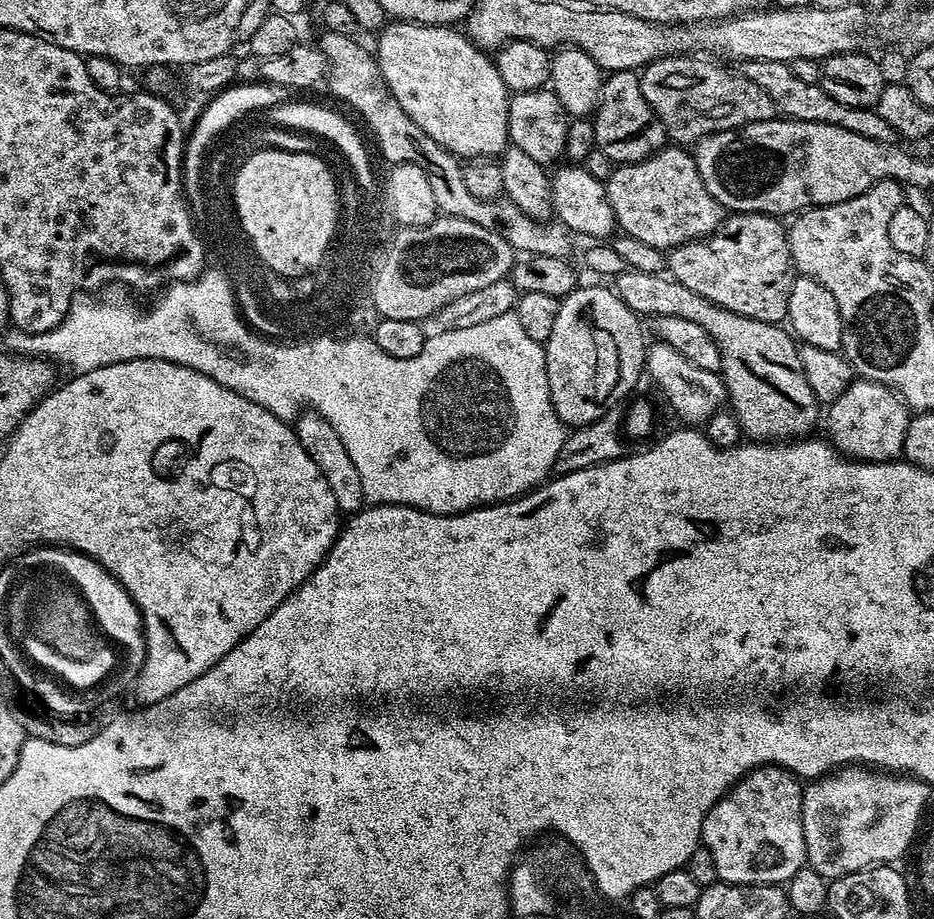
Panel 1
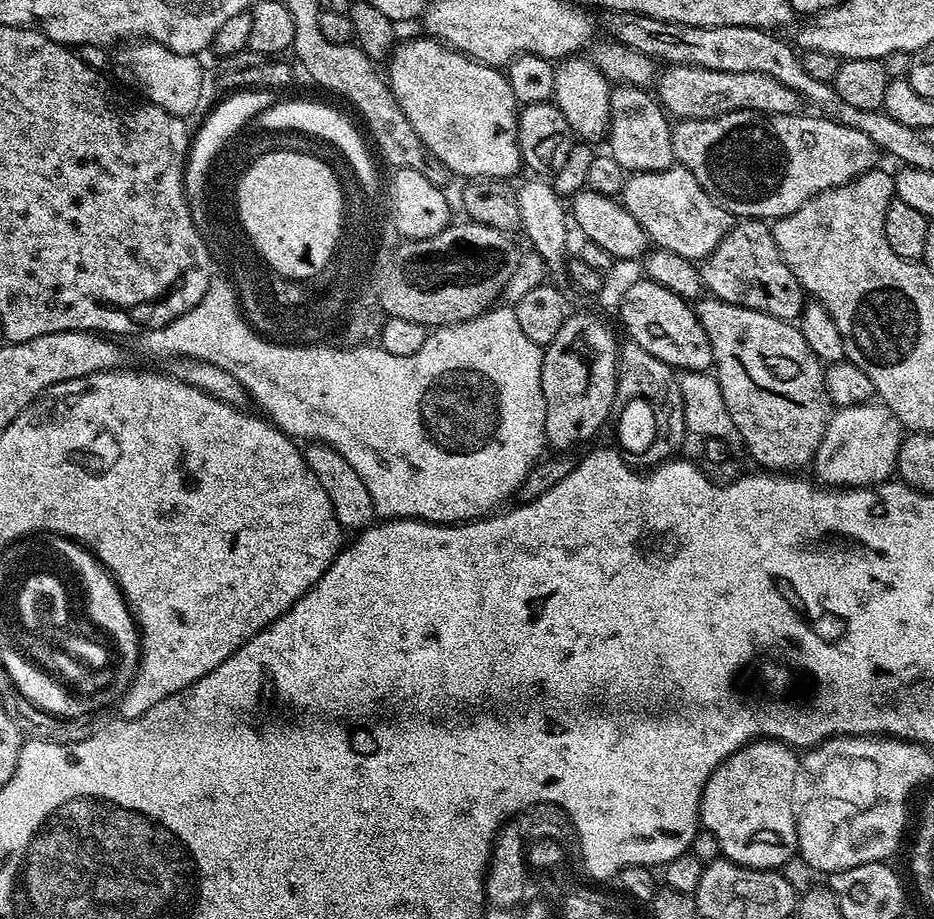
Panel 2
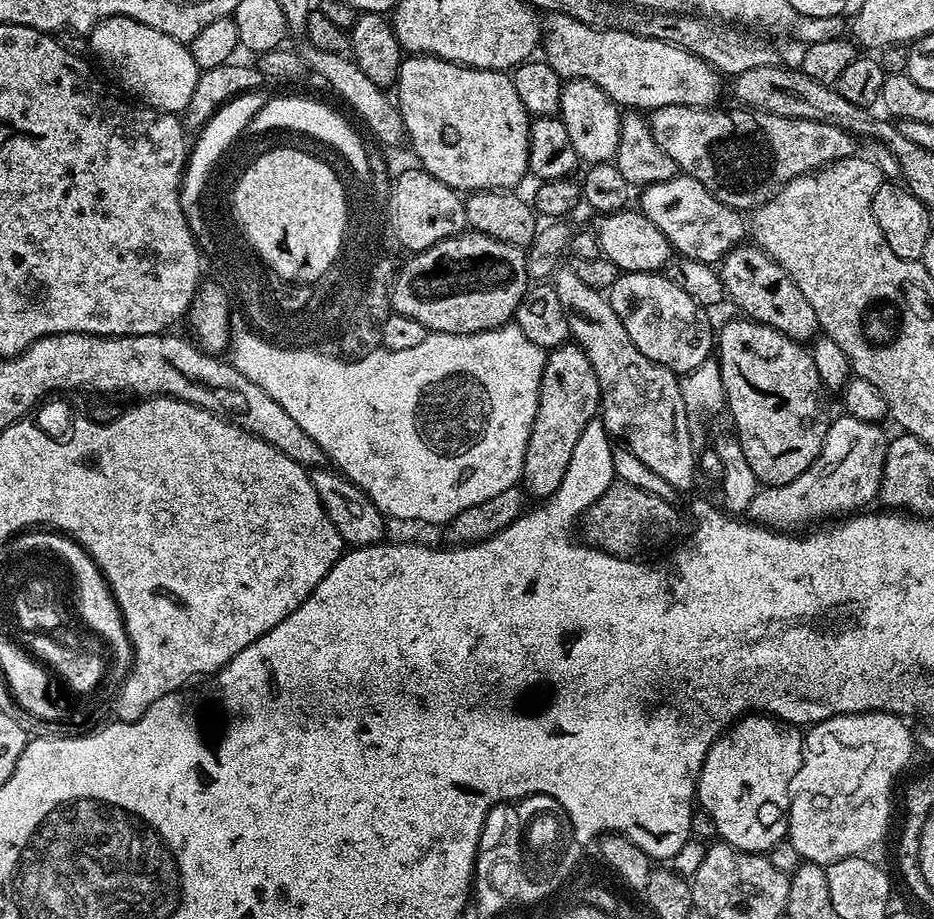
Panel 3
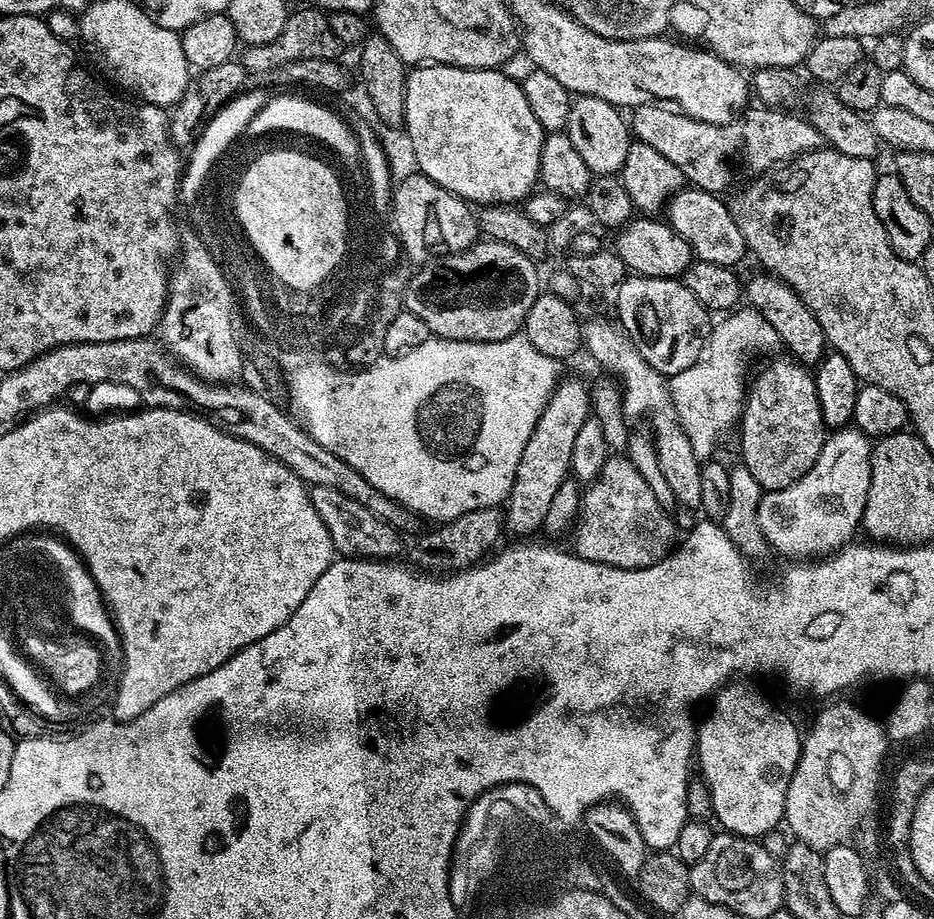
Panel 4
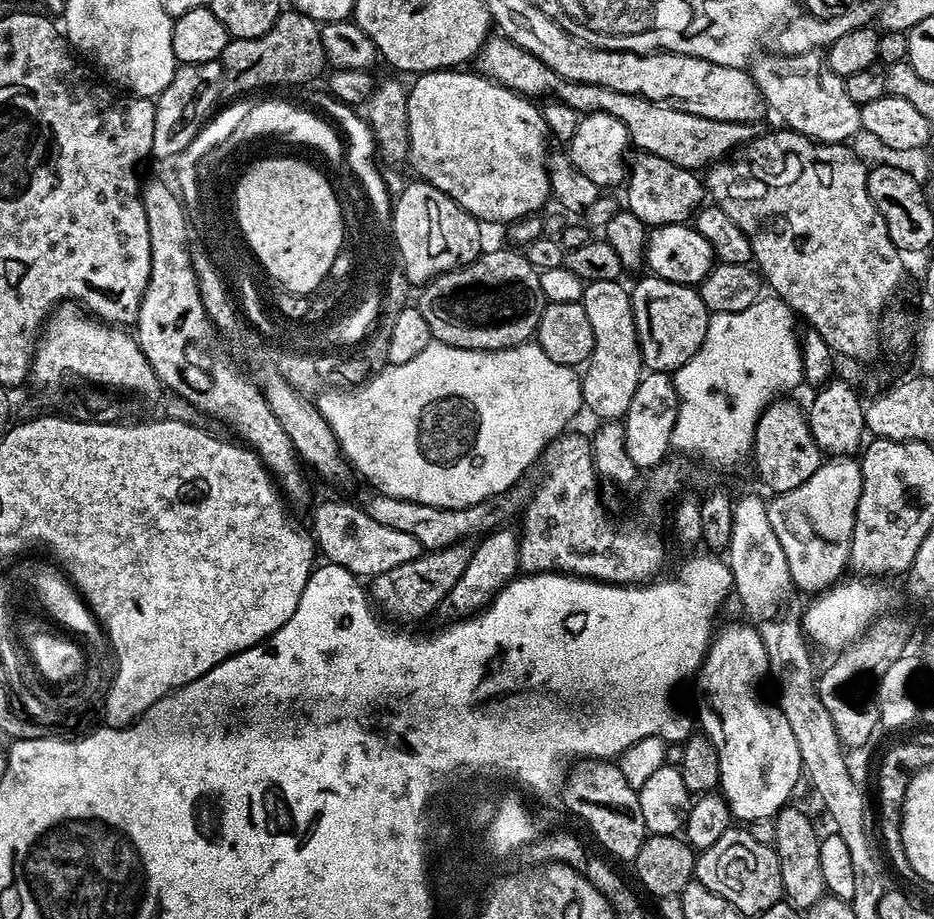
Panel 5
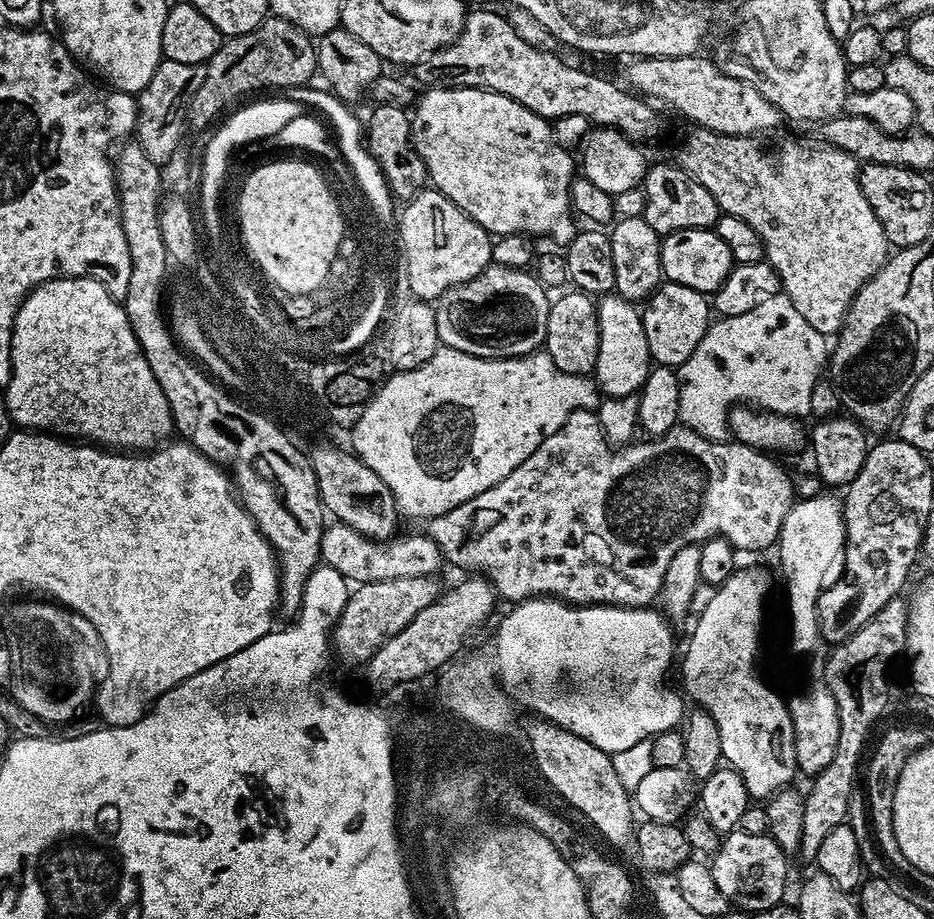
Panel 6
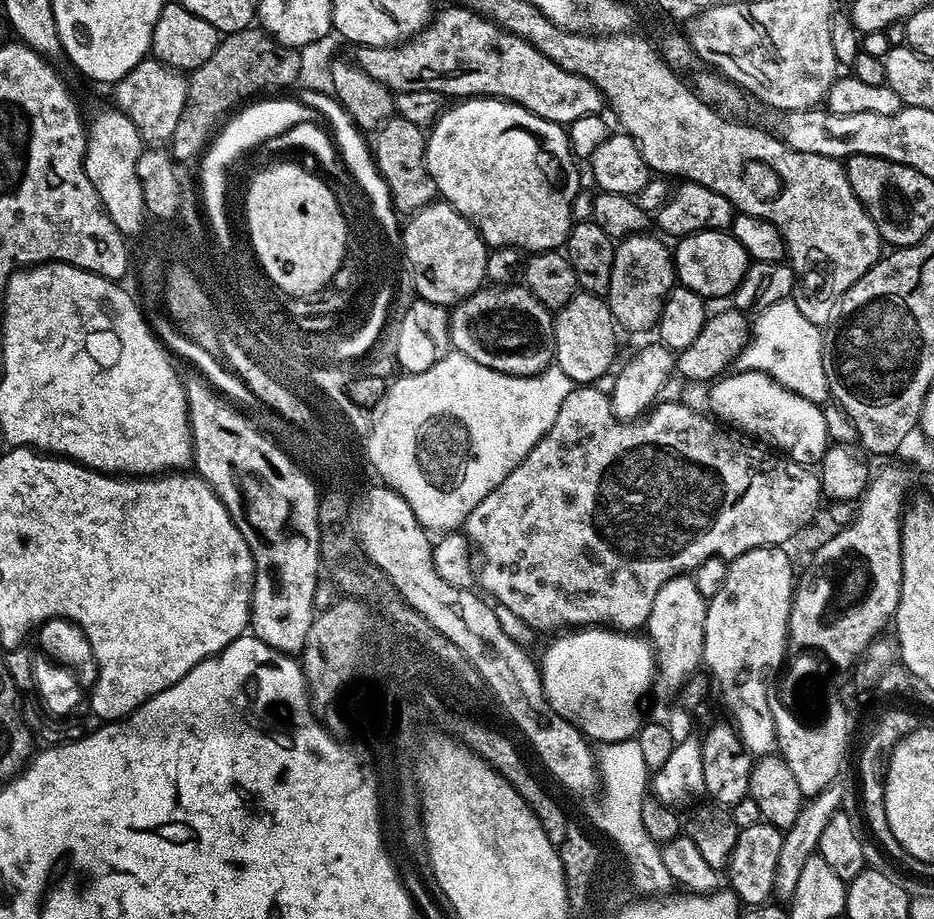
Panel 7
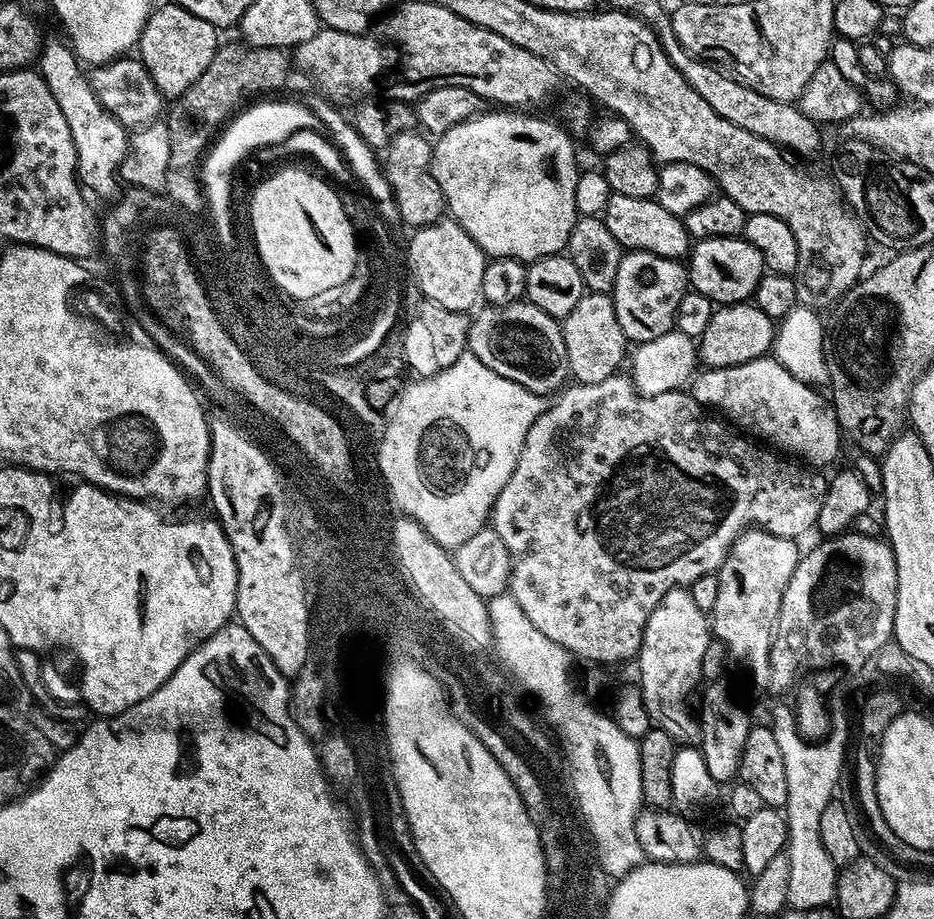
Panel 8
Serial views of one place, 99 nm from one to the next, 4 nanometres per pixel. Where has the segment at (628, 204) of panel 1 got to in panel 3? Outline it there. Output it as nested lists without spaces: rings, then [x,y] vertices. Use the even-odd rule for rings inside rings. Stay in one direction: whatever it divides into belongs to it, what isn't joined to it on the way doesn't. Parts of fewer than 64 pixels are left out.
[[[677,174],[666,182],[647,185],[641,192],[644,193],[640,196],[639,211],[648,216],[662,234],[666,234],[680,256],[716,266],[745,239],[745,217],[743,220],[737,209],[718,202],[718,198],[694,178]]]

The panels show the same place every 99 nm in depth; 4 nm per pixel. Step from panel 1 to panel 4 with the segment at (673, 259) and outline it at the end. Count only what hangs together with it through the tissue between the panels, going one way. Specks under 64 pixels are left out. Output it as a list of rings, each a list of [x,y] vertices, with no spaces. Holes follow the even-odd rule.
[[[759,274],[752,276],[742,288],[742,296],[751,307],[759,311],[774,330],[777,331],[779,343],[785,348],[788,347],[793,357],[800,364],[805,366],[815,366],[820,363],[825,352],[829,351],[830,345],[826,334],[822,334],[822,325],[818,318],[810,314],[810,306],[798,298],[798,294],[786,282],[779,280],[777,276],[771,274]]]

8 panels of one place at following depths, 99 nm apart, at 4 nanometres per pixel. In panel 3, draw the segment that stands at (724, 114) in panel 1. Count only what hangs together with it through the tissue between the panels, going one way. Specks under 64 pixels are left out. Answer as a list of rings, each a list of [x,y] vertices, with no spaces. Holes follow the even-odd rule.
[[[779,63],[766,66],[754,66],[754,70],[746,70],[731,81],[732,92],[741,100],[743,107],[757,112],[769,112],[785,116],[791,120],[813,120],[830,126],[838,126],[843,132],[851,132],[864,136],[873,136],[874,141],[882,144],[892,140],[892,136],[900,130],[891,119],[879,120],[867,108],[854,106],[854,102],[846,102],[835,87],[814,82],[804,72],[792,68],[780,68]]]

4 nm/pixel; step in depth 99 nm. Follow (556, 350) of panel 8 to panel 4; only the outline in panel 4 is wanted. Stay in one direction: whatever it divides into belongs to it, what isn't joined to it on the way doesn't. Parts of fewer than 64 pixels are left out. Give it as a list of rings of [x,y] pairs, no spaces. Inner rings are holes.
[[[481,239],[461,252],[449,252],[434,260],[421,263],[420,268],[408,280],[404,288],[403,307],[418,314],[426,326],[430,326],[432,336],[442,340],[473,340],[474,342],[498,342],[502,338],[517,335],[530,314],[530,306],[540,296],[542,285],[536,273],[537,261],[526,258],[514,246],[506,246],[500,240]]]

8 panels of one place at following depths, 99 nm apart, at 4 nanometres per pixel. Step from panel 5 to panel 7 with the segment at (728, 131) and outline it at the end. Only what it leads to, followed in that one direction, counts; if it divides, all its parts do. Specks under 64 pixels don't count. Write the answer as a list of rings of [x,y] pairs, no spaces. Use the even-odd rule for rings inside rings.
[[[467,6],[461,8],[444,8],[435,13],[431,24],[427,24],[417,36],[402,40],[399,44],[390,46],[357,47],[354,62],[362,70],[378,82],[391,88],[393,93],[406,90],[434,90],[445,98],[499,98],[509,100],[512,104],[522,106],[538,118],[546,118],[550,122],[567,126],[574,118],[583,116],[598,116],[605,111],[604,95],[586,78],[573,72],[562,70],[558,62],[550,62],[530,42],[526,42],[498,27],[491,18],[480,16]]]

